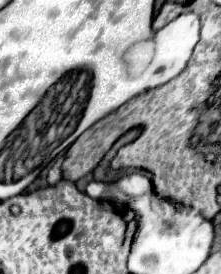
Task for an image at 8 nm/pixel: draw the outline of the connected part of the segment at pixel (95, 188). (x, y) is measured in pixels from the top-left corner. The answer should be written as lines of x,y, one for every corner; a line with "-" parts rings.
93,180
93,182
87,184
87,194
89,194
91,198
99,198
99,200
101,200
101,198
107,196
107,192
109,192
109,188
107,188
103,182
95,182
95,180

